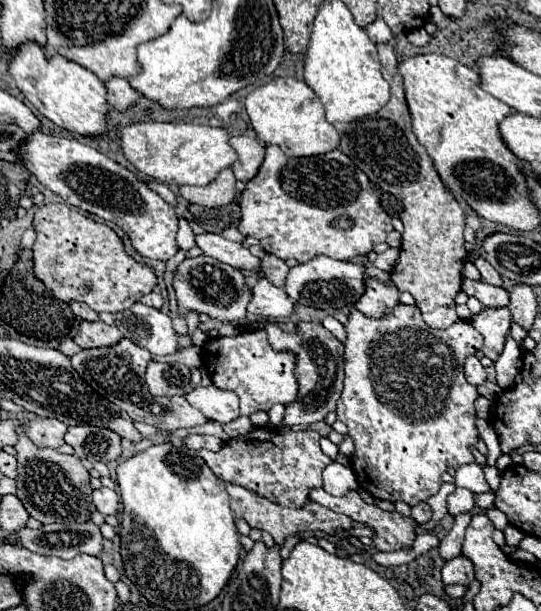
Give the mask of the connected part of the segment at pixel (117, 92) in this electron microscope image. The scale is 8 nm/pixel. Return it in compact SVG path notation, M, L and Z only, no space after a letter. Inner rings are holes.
M112 77L106 83L106 91L108 91L108 103L116 111L126 111L140 99L140 95L130 87L130 83L120 77Z

